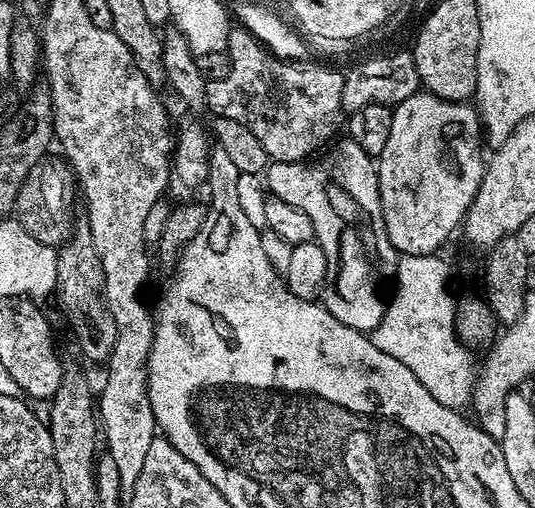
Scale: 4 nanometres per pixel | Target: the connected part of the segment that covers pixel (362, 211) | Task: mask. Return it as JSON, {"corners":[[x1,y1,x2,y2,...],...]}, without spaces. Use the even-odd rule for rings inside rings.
{"corners":[[353,141,338,142,334,143,335,151,324,158,315,156,301,162,272,161,265,171,265,179,274,197,301,208,301,212,313,220,316,239,327,257,327,280,323,283,321,302,326,306,328,315,341,320,341,324,353,332,370,332,381,324,385,316,388,303,385,295,398,275,401,255,389,240,389,232,385,228,379,195,379,172,372,155,366,154]]}

